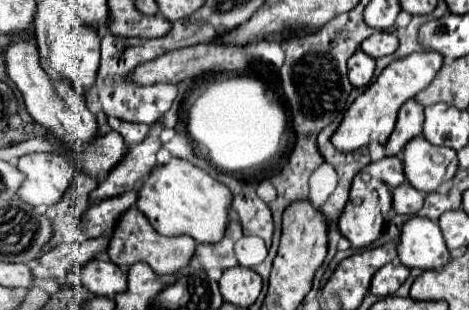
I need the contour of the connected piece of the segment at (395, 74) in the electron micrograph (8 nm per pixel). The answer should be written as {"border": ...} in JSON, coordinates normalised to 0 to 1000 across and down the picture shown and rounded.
{"border":[[[913,165],[878,171],[870,184],[836,197],[810,235],[810,248],[768,313],[759,313],[759,326],[738,352],[738,365],[729,377],[729,397],[712,423],[708,468],[721,487],[729,487],[729,494],[751,494],[759,481],[785,474],[789,461],[823,468],[832,429],[840,423],[849,352],[870,319],[878,319],[891,294],[900,294],[904,281],[913,281],[917,261],[921,261],[921,248],[934,235],[938,216],[942,216],[942,177],[925,171],[925,165],[917,165],[917,171]]]}

